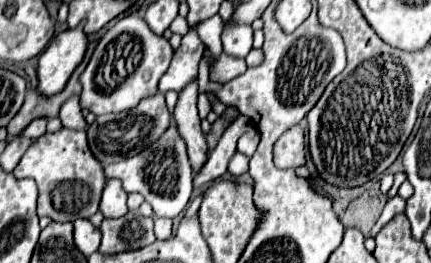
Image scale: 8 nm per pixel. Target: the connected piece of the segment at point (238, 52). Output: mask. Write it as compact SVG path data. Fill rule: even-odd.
M225 25L221 39L227 55L245 59L253 47L253 29L249 25Z

